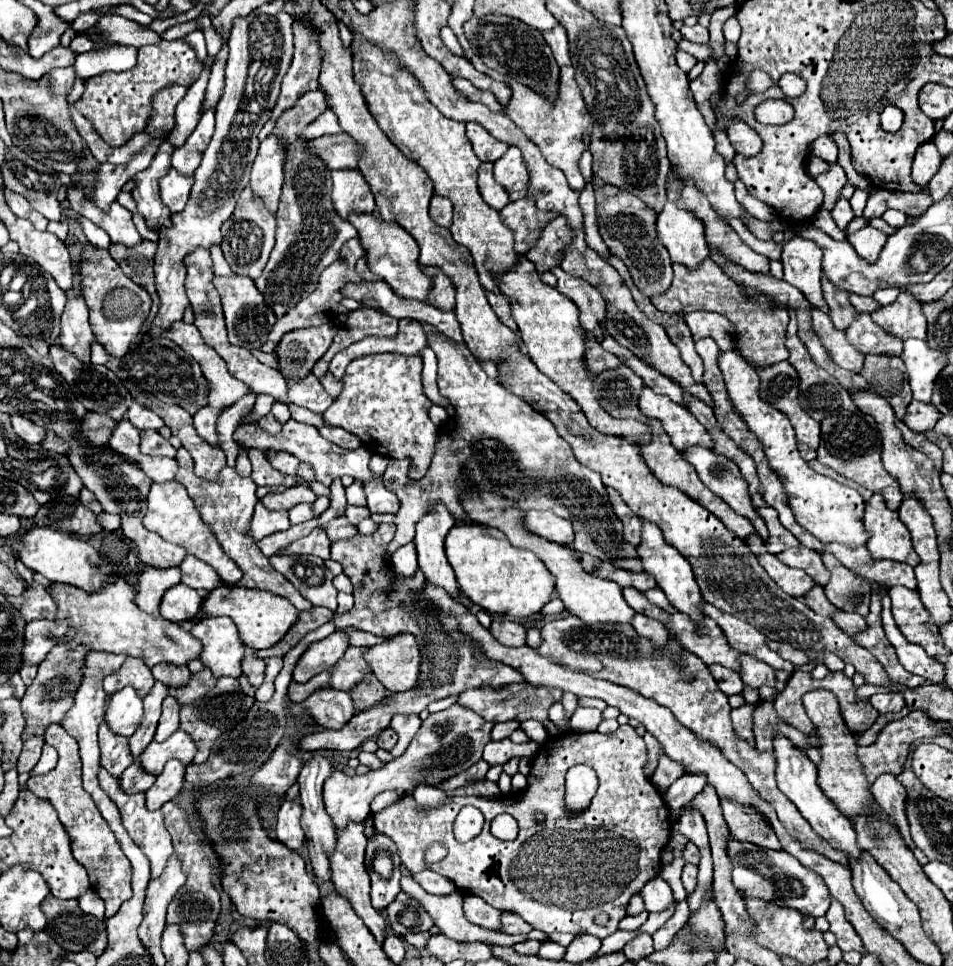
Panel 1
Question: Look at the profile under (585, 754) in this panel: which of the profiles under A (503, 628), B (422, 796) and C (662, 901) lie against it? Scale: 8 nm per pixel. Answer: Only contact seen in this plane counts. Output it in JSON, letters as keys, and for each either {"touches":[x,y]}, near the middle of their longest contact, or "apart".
{"A":"apart","B":{"touches":[427,807]},"C":{"touches":[648,881]}}

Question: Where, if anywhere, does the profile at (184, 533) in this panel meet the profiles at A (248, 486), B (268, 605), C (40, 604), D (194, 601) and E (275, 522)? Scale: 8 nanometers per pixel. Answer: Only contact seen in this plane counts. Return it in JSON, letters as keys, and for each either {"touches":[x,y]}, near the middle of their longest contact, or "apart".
{"A":{"touches":[210,529]},"B":{"touches":[229,584]},"C":"apart","D":"apart","E":"apart"}

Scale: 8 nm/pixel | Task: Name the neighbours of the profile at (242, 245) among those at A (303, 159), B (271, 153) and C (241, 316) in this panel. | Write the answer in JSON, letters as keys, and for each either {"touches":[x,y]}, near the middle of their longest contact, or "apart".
{"A":{"touches":[272,247]},"B":{"touches":[261,199]},"C":{"touches":[244,275]}}

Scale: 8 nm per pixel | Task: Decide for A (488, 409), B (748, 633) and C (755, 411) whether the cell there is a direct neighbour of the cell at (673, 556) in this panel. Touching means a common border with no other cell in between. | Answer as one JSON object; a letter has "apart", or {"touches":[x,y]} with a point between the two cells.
{"A":{"touches":[639,558]},"B":{"touches":[700,608]},"C":"apart"}

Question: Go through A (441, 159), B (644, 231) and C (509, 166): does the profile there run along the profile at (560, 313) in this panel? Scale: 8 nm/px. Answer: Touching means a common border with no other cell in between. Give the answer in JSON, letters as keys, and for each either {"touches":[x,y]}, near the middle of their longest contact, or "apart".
{"A":{"touches":[505,272]},"B":"apart","C":"apart"}

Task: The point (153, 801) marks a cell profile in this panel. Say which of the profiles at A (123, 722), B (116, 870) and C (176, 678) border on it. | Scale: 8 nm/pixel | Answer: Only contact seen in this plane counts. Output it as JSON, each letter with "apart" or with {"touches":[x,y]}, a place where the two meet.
{"A":"apart","B":"apart","C":"apart"}

